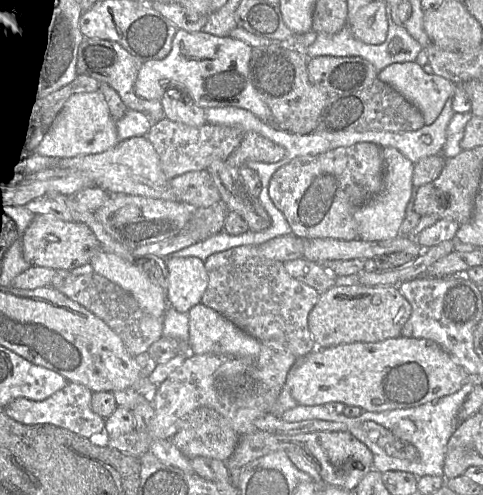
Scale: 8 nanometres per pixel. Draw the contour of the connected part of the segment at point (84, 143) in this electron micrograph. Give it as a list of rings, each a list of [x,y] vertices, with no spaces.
[[[98,90],[73,95],[43,148],[43,158],[73,158],[102,153],[119,143],[115,120],[109,113],[103,94]]]

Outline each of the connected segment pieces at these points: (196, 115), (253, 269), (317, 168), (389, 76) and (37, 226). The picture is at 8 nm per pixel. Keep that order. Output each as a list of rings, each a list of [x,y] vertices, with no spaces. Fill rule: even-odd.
[[[170,87],[160,99],[160,103],[165,118],[171,121],[189,126],[202,126],[207,123],[204,109],[191,102],[191,99],[176,87]]]
[[[239,246],[210,255],[204,266],[208,287],[201,304],[219,312],[259,341],[277,341],[285,345],[297,359],[317,348],[308,328],[308,317],[320,294],[291,277],[284,263],[265,258],[257,246]]]
[[[361,142],[316,155],[299,156],[279,168],[269,182],[269,196],[284,214],[292,234],[301,239],[359,239],[355,211],[376,196],[383,187],[384,162],[382,149],[375,143]]]
[[[415,61],[393,63],[378,73],[378,79],[412,103],[423,115],[425,125],[431,125],[436,120],[456,89],[452,81],[425,73]]]
[[[35,215],[21,238],[21,254],[31,266],[53,270],[73,270],[89,264],[91,258],[102,250],[94,233],[84,224],[65,222],[51,215]]]

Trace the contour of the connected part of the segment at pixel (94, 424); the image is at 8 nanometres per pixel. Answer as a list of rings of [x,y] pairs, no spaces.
[[[68,382],[65,387],[42,401],[17,398],[4,407],[9,417],[25,425],[53,425],[66,429],[91,443],[106,441],[105,419],[93,412],[91,399],[93,392],[85,386]]]

